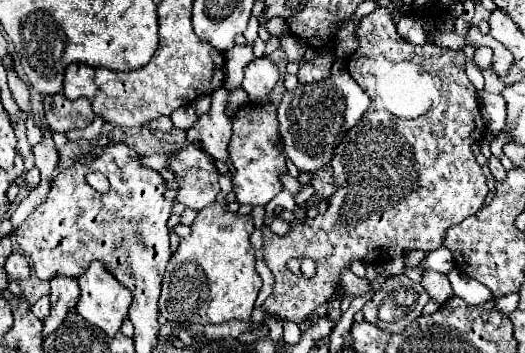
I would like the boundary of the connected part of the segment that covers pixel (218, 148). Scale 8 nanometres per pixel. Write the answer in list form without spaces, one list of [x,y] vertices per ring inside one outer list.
[[[220,87],[212,93],[212,107],[208,115],[200,117],[192,129],[188,129],[188,141],[200,141],[206,153],[210,153],[216,161],[228,161],[228,141],[232,133],[232,121],[224,115],[228,101],[226,87]]]

